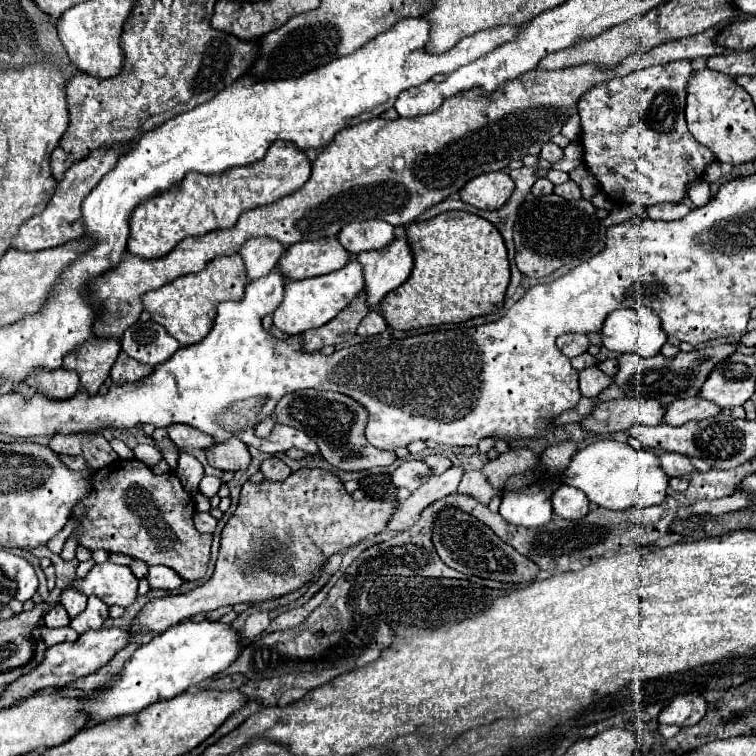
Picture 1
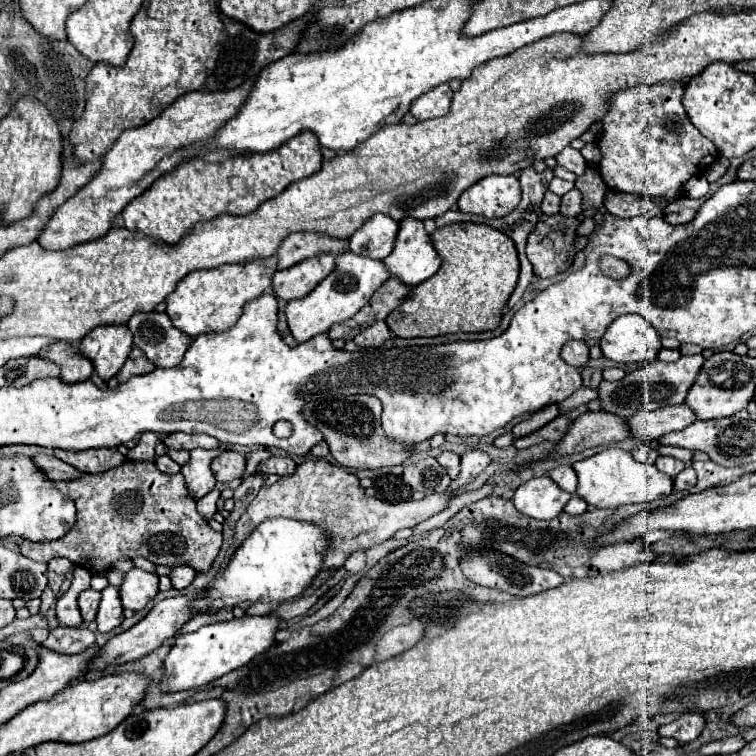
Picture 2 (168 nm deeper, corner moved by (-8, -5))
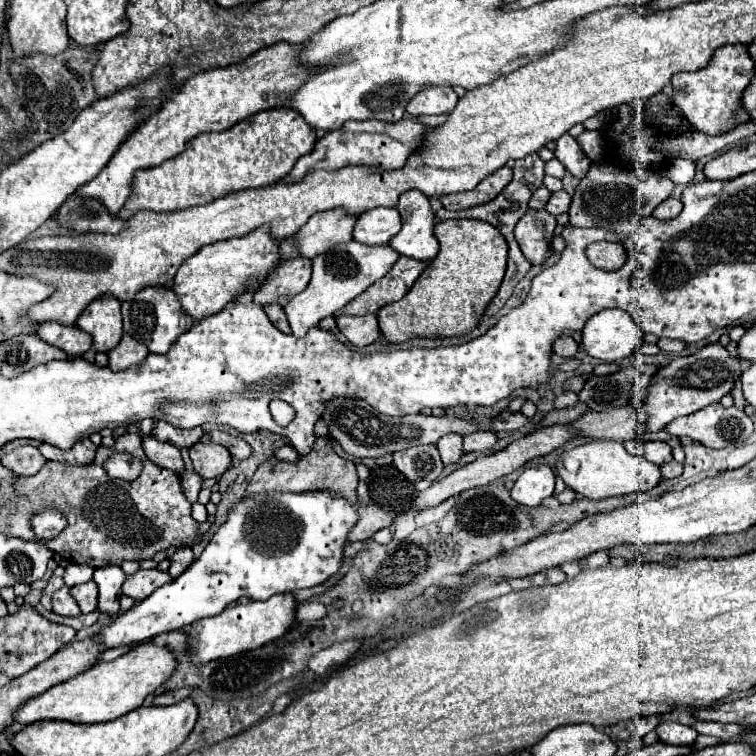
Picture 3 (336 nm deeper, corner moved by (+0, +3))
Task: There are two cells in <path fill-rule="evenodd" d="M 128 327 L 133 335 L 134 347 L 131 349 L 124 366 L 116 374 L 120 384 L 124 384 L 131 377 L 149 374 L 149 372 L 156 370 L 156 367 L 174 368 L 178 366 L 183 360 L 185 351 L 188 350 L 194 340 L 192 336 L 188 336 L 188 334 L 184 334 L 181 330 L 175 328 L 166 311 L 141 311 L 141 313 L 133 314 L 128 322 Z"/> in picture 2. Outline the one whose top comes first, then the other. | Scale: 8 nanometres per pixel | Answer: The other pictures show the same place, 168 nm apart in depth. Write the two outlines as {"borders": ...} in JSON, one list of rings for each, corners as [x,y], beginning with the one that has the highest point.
{"borders":[[[[167,312],[133,314],[128,322],[134,346],[137,346],[155,367],[174,368],[181,363],[194,338],[175,328]]],[[[134,346],[124,366],[117,372],[116,377],[120,384],[124,384],[131,377],[149,374],[149,372],[153,372],[153,370],[156,370],[154,364],[147,359],[146,354],[143,353],[141,349]]]]}

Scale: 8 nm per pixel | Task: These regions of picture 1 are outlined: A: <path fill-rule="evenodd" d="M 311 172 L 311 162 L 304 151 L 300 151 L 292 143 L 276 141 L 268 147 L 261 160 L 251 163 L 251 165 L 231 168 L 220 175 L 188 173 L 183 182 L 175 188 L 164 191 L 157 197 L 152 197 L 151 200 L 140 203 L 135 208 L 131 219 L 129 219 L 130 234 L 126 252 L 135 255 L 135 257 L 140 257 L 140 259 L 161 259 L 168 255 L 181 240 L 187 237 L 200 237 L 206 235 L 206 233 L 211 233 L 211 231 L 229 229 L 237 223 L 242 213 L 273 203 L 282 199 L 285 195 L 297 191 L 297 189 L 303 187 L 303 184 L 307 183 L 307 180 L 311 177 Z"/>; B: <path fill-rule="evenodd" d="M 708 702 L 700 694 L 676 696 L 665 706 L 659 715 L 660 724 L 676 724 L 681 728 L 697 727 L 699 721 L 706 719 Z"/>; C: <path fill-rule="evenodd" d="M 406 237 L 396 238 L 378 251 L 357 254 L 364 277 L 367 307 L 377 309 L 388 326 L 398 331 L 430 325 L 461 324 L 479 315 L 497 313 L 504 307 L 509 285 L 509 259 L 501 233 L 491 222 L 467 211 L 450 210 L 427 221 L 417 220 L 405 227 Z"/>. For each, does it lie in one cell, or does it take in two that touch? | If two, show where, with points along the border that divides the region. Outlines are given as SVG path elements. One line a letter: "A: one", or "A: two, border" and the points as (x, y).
A: one
B: one
C: two, border (406, 237), (412, 255), (411, 270), (407, 278), (380, 301), (377, 308)

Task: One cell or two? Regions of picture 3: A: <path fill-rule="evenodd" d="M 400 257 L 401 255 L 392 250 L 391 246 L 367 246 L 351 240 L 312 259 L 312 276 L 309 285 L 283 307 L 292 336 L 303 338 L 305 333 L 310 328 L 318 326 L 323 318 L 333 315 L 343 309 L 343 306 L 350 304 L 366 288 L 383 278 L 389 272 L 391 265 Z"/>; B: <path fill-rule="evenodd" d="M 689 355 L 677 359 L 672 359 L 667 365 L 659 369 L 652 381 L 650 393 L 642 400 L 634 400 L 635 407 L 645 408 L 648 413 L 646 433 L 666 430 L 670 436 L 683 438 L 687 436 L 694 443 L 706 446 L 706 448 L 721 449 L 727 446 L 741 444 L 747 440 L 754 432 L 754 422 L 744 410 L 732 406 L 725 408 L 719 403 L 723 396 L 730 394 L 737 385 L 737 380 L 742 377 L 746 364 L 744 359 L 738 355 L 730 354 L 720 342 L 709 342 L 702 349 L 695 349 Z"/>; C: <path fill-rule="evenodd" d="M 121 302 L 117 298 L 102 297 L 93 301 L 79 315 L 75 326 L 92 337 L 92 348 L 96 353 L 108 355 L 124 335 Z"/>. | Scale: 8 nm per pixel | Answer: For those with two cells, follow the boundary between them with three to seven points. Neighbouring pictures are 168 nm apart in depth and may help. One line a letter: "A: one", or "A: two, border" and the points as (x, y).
A: one
B: two, border (718, 403), (705, 405), (693, 413), (675, 417), (664, 428)
C: one

